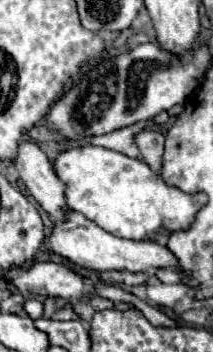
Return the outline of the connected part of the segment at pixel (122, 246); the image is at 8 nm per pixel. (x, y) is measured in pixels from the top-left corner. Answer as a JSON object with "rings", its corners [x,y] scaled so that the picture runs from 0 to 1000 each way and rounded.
{"rings":[[[324,602],[324,625],[305,636],[258,636],[249,665],[221,676],[239,710],[268,727],[315,733],[371,761],[418,761],[455,773],[493,767],[596,767],[596,773],[690,773],[690,767],[737,767],[737,761],[793,761],[840,773],[840,744],[812,727],[812,716],[784,699],[756,699],[737,688],[634,688],[634,682],[577,682],[549,676],[427,625],[408,625],[371,602]]]}

